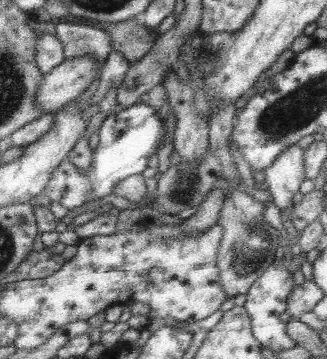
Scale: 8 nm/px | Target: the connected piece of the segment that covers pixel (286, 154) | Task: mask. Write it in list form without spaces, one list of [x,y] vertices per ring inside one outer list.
[[[292,144],[278,154],[278,158],[264,168],[269,192],[281,212],[293,207],[293,197],[300,191],[304,179],[304,151],[298,144]]]

